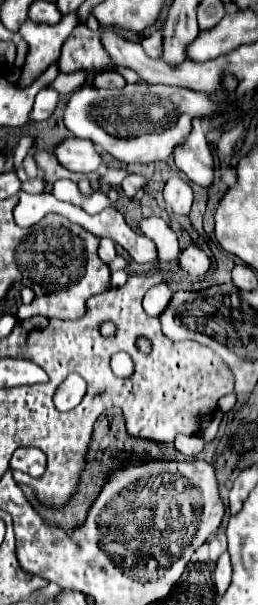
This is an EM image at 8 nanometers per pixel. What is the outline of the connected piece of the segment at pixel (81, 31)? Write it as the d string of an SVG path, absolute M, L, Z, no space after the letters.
M76 25L76 29L64 41L58 65L62 73L72 73L78 69L100 71L102 67L110 65L110 57L100 45L100 33L90 31L86 25Z

